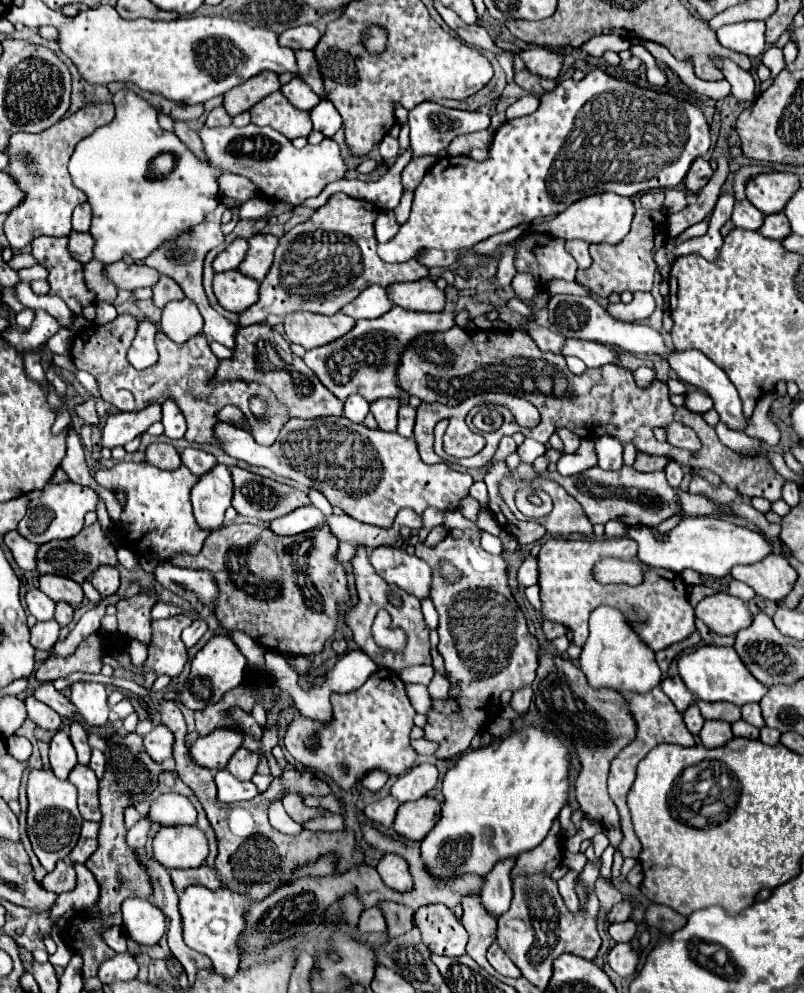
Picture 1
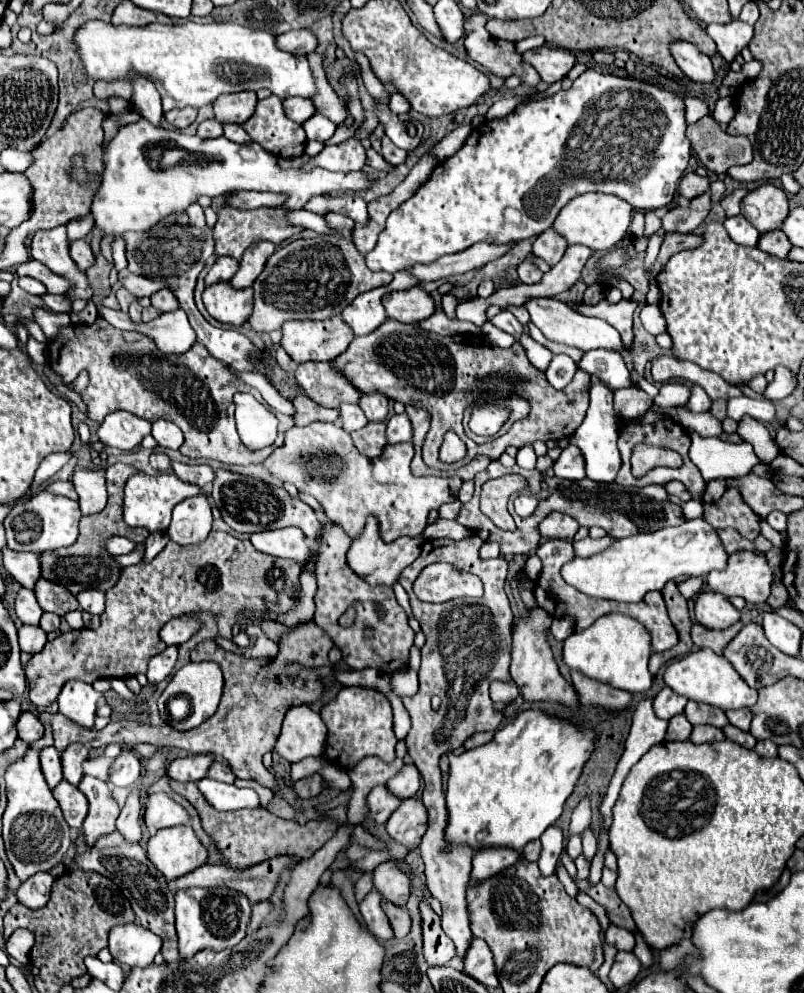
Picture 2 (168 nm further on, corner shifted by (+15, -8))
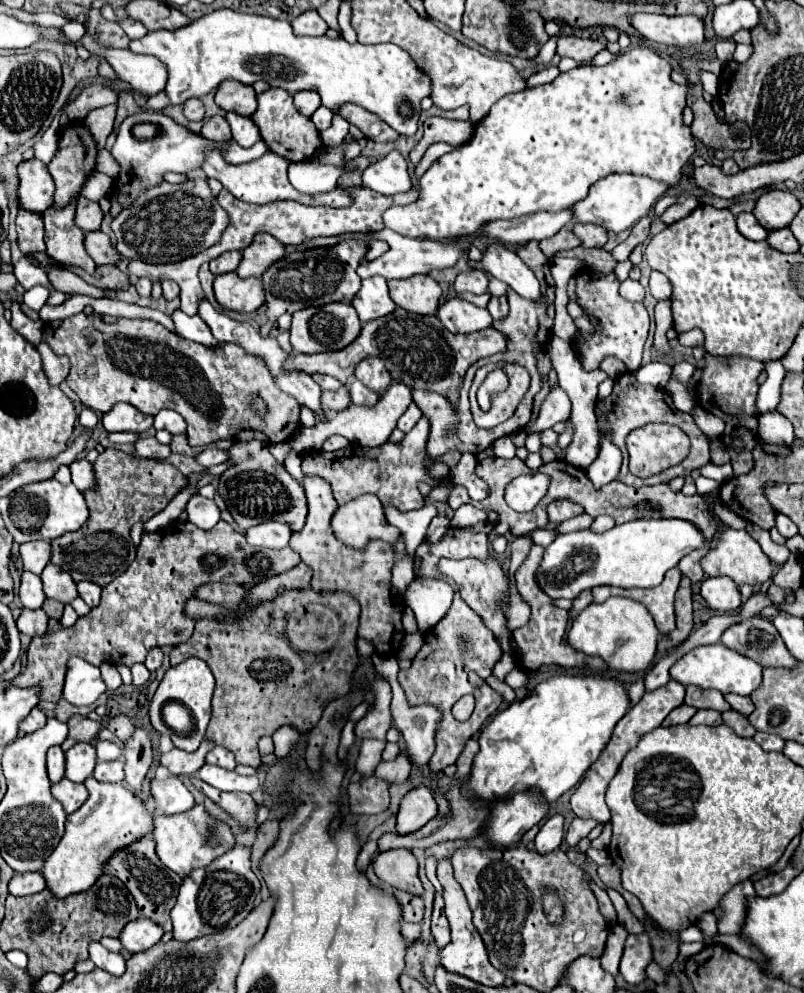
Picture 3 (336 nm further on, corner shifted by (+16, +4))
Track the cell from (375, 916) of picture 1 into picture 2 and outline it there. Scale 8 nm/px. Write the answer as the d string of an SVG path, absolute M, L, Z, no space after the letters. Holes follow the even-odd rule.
M373 889L361 903L359 903L359 911L361 911L361 917L365 921L365 927L377 937L377 939L393 939L393 931L391 931L391 925L381 909L381 895Z

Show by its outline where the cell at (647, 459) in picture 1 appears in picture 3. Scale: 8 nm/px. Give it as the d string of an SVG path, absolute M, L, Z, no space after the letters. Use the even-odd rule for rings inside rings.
M626 371L622 377L616 379L614 383L614 391L612 391L612 401L608 401L604 407L602 403L596 405L596 417L600 419L600 429L606 429L614 441L614 445L622 451L622 467L620 467L620 475L618 479L626 485L634 485L634 487L642 487L642 485L656 485L656 483L668 483L670 479L682 475L690 475L694 469L700 469L702 465L706 465L710 461L710 449L708 449L708 439L706 435L696 427L694 419L688 415L688 413L680 413L676 409L672 409L672 403L670 403L670 397L664 393L664 389L658 389L658 387L652 387L652 385L640 385L636 381L636 375L632 371ZM606 419L606 421L604 421ZM648 423L669 423L670 425L678 425L692 441L692 447L690 447L690 453L684 461L680 461L678 465L666 469L664 473L660 475L666 475L664 479L660 479L660 475L652 475L648 479L640 479L640 477L634 477L628 469L629 454L624 445L624 439L628 437L630 431L638 429L638 427L644 427Z

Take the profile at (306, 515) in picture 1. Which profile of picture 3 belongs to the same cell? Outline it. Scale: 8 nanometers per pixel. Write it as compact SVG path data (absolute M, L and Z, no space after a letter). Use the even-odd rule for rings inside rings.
M278 521L260 523L254 529L246 531L246 541L252 547L266 547L266 549L282 549L288 545L292 531L288 525L282 525Z

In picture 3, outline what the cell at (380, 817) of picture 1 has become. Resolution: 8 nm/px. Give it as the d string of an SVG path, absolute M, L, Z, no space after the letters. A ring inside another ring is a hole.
M400 753L392 761L380 761L380 765L376 767L376 775L384 777L386 781L392 781L392 783L402 783L408 779L410 769L412 769L410 757L406 753Z

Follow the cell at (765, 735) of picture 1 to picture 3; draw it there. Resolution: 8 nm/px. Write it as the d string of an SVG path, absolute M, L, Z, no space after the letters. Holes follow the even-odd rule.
M756 733L754 741L764 749L764 751L782 751L784 749L784 741L778 735L772 733Z

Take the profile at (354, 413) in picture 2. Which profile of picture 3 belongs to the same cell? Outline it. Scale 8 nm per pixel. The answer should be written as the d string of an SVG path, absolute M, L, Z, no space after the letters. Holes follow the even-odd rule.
M354 381L350 385L350 397L352 403L364 403L364 405L374 405L378 401L378 393L374 393L372 389L368 389L366 385L360 385L360 381Z

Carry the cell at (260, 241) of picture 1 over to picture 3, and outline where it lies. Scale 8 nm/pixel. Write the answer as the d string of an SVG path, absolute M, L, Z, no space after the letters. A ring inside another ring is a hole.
M258 233L244 251L244 257L236 269L240 277L260 277L270 265L286 257L286 247L272 235Z

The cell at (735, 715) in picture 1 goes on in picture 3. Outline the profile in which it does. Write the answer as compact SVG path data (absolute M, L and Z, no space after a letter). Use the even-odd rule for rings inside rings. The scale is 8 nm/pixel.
M686 687L686 703L696 709L716 709L716 711L728 711L730 705L726 703L724 695L716 689L700 689L700 687Z

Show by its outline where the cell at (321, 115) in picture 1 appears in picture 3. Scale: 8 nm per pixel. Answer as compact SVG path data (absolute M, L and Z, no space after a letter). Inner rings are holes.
M320 107L320 109L312 115L312 121L314 121L314 125L318 127L318 131L328 129L328 127L332 125L332 111L330 111L330 109Z

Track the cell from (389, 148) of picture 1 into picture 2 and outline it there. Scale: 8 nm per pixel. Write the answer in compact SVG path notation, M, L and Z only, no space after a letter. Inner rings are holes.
M349 139L339 145L325 147L315 159L305 163L303 167L309 169L309 165L321 165L323 169L329 169L329 171L351 173L351 171L361 171L365 165L365 159L367 159L367 155L365 155L361 141Z

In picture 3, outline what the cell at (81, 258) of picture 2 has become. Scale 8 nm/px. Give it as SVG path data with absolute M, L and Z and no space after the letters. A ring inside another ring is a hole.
M90 231L86 233L86 249L88 255L96 261L96 265L118 265L120 263L120 253L114 249L110 237L102 231Z

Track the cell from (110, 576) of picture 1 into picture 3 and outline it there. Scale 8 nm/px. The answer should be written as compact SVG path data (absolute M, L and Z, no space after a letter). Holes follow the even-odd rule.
M82 581L82 583L78 583L78 593L80 593L80 597L86 601L88 607L96 607L96 605L100 603L100 593L102 593L102 589L100 589L96 583Z

